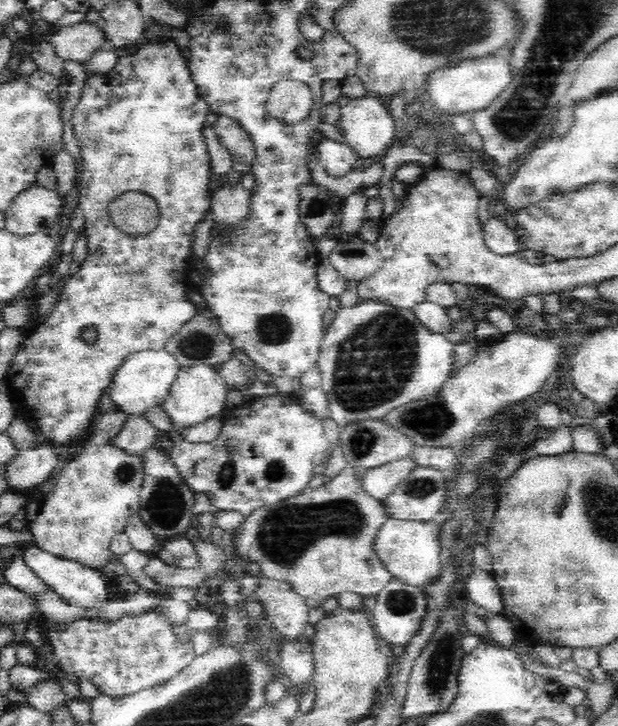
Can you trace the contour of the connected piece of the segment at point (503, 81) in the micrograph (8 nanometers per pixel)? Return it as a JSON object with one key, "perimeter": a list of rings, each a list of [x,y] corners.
{"perimeter":[[[504,52],[484,59],[466,59],[459,65],[431,72],[427,87],[428,94],[442,112],[463,115],[488,108],[513,80],[510,56]]]}

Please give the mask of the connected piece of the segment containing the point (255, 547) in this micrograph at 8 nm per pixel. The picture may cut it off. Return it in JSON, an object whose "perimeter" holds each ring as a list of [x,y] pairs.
{"perimeter":[[[349,464],[316,490],[307,487],[298,492],[297,496],[253,511],[244,517],[240,528],[234,529],[232,554],[248,562],[260,564],[260,574],[264,578],[286,581],[294,593],[304,598],[308,610],[322,606],[324,600],[330,596],[337,598],[345,592],[361,597],[378,594],[393,579],[372,549],[372,540],[376,538],[376,532],[388,516],[381,502],[369,496],[363,489],[359,473]]]}

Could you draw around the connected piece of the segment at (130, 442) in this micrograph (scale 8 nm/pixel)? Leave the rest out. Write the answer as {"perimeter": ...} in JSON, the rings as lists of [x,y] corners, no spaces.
{"perimeter":[[[144,415],[128,416],[120,434],[108,444],[134,455],[142,455],[156,443],[156,432],[158,430]]]}

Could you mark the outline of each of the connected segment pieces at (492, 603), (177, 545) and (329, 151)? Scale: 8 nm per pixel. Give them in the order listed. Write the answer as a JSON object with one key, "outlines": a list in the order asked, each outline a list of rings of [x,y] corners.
{"outlines":[[[[473,565],[467,577],[466,590],[474,604],[478,604],[490,614],[503,610],[500,587],[492,574]]],[[[183,534],[161,542],[155,554],[170,566],[178,568],[196,568],[198,566],[197,550]]],[[[328,137],[322,138],[318,143],[318,156],[322,161],[321,167],[328,176],[340,178],[352,170],[352,164],[357,160],[354,151],[344,142],[334,141]]]]}

